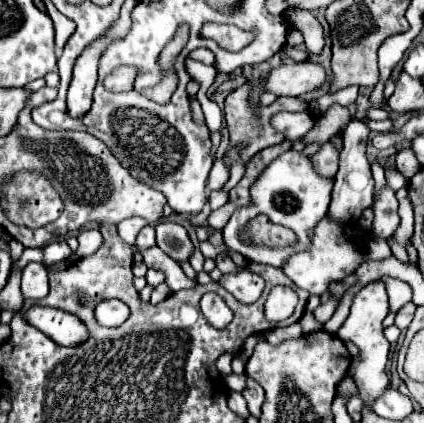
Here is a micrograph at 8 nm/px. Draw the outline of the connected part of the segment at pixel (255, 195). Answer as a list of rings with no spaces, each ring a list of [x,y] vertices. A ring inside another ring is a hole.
[[[288,150],[282,156],[278,156],[276,160],[272,160],[264,170],[262,176],[258,176],[258,182],[254,182],[250,186],[250,204],[236,208],[234,214],[230,216],[228,224],[222,228],[222,236],[224,236],[224,244],[236,252],[240,252],[246,260],[250,262],[260,262],[260,264],[270,264],[274,268],[282,268],[282,264],[292,256],[298,254],[302,250],[306,250],[310,246],[310,236],[314,232],[314,226],[326,216],[328,212],[328,204],[330,204],[330,192],[332,192],[332,180],[330,178],[322,178],[314,172],[314,166],[310,162],[308,156],[304,156],[302,152],[294,152]],[[258,214],[268,214],[268,218],[274,224],[292,228],[298,234],[298,244],[290,246],[290,248],[282,248],[282,250],[270,250],[266,246],[246,246],[240,240],[242,228]]]

